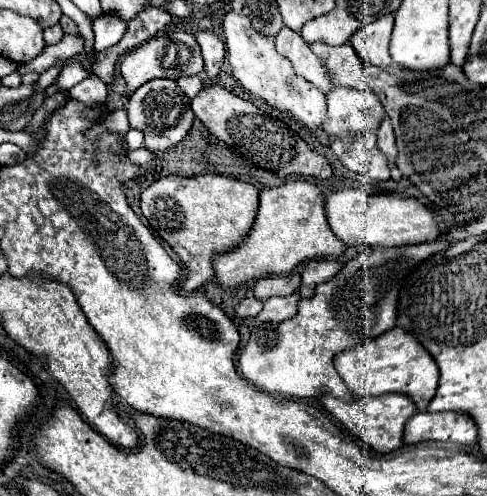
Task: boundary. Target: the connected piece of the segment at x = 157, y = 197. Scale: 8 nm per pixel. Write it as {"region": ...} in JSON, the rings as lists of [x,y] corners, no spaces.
{"region":[[[207,173],[207,175],[197,175],[197,177],[177,177],[177,175],[167,175],[149,185],[143,195],[141,195],[141,211],[149,225],[157,231],[157,235],[171,245],[171,249],[179,255],[179,259],[185,265],[185,279],[181,281],[181,289],[195,291],[207,281],[215,279],[215,271],[211,265],[211,259],[215,253],[227,253],[239,247],[245,237],[249,235],[255,217],[257,217],[257,207],[259,207],[259,187],[253,183],[239,181],[235,177],[219,175],[219,173]]]}

